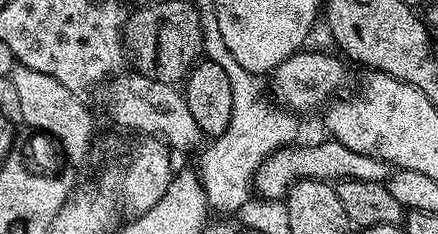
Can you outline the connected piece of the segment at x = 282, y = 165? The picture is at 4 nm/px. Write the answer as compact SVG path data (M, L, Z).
M325 139L324 144L302 146L302 144L289 145L280 148L274 155L268 156L256 172L254 181L257 193L268 200L283 199L293 183L299 180L326 180L339 182L342 180L378 181L383 183L391 176L391 165L384 160L370 158L369 155L358 154L349 147L342 146L336 140Z

